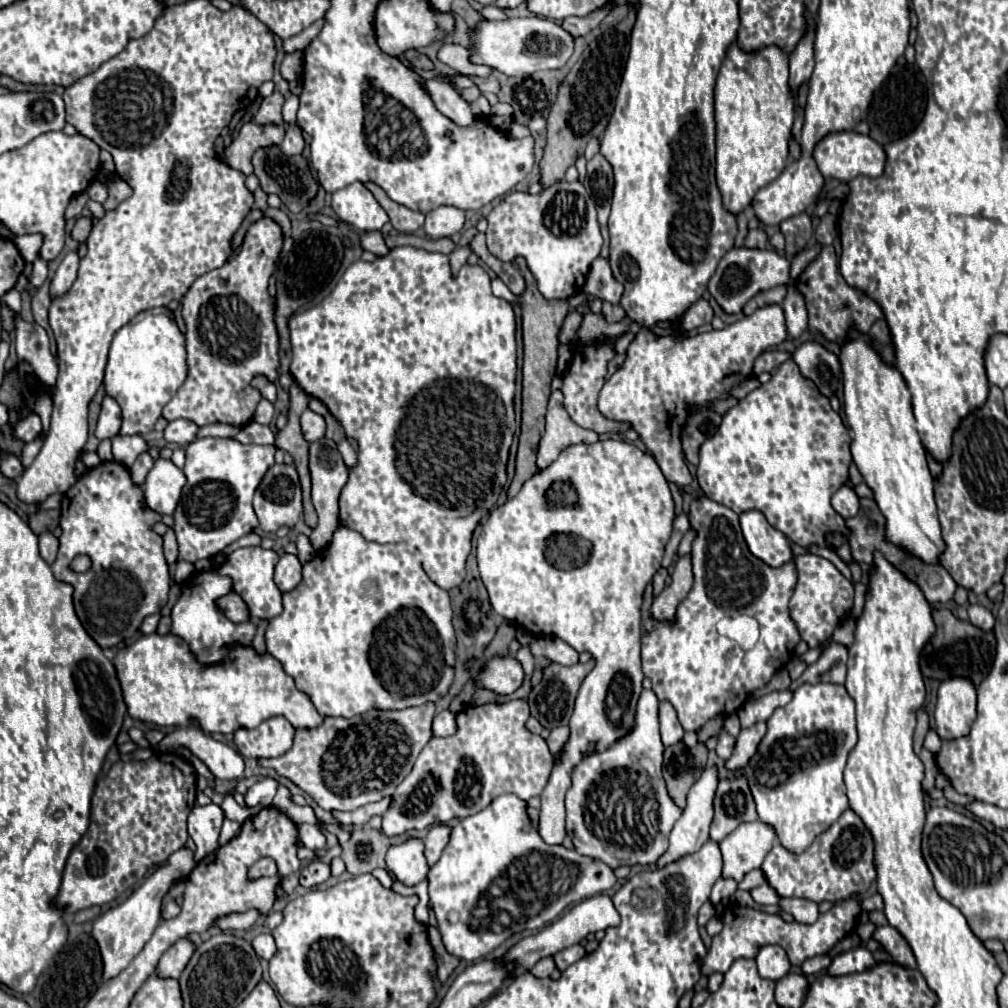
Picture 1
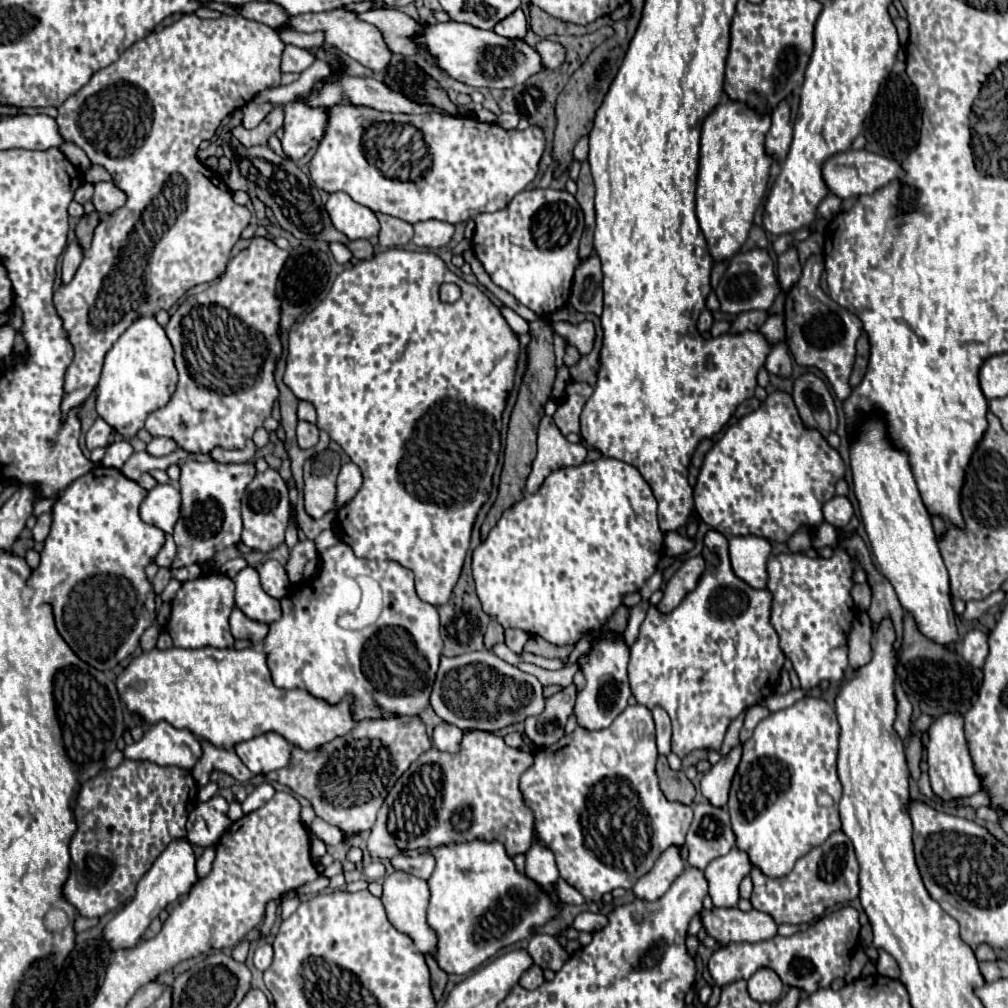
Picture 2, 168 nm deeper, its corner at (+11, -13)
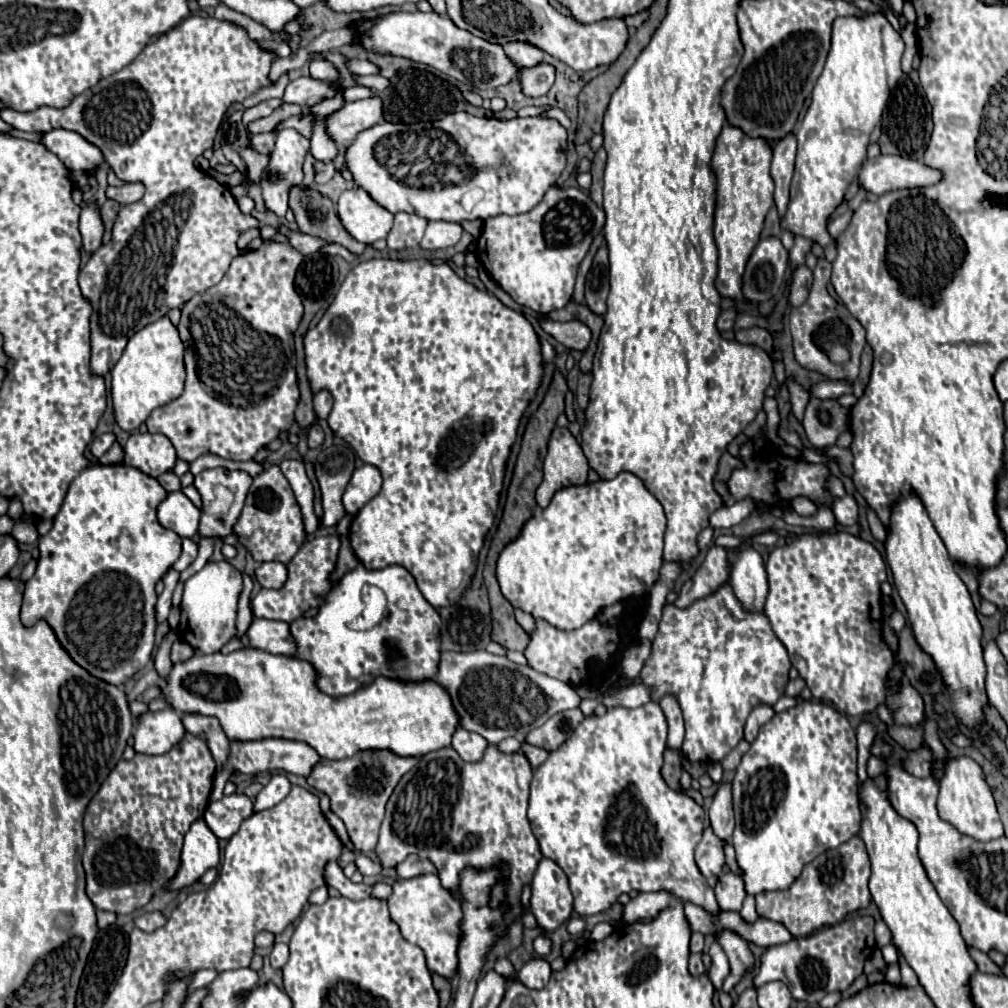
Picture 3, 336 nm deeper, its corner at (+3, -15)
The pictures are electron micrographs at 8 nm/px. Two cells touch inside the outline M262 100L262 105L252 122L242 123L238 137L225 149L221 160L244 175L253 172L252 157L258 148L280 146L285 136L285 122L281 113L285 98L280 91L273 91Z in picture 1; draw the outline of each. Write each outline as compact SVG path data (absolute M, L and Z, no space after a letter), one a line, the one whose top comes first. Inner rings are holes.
M275 90L273 92L270 97L264 98L261 102L262 105L260 105L256 117L253 120L257 125L286 125L281 113L285 98L280 91Z
M246 122L240 125L238 137L232 140L225 149L221 160L244 175L253 172L252 157L258 148L271 145L280 146L285 136L285 126L257 125L255 122Z

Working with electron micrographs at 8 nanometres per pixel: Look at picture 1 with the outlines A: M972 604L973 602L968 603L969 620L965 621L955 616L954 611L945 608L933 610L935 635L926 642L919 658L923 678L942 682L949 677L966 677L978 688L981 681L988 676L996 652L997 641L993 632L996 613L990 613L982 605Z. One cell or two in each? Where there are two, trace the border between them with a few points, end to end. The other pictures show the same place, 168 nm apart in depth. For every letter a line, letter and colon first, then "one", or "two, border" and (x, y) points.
A: two, border (969, 620), (979, 628), (986, 631), (992, 630)

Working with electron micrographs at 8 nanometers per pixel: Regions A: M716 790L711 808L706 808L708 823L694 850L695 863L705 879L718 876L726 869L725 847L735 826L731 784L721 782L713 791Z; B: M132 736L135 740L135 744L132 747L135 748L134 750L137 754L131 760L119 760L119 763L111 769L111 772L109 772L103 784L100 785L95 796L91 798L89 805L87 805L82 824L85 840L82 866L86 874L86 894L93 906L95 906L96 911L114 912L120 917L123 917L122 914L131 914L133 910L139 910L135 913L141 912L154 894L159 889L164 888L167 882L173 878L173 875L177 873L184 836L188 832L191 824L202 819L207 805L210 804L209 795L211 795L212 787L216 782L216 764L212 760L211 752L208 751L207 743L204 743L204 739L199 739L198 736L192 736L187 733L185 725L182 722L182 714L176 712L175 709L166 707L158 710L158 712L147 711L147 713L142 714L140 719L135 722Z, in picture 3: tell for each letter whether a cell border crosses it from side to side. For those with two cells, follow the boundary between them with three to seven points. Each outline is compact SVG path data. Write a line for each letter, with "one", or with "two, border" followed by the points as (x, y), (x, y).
A: two, border (708, 822), (720, 837), (729, 841)
B: two, border (186, 732), (165, 754), (137, 753)

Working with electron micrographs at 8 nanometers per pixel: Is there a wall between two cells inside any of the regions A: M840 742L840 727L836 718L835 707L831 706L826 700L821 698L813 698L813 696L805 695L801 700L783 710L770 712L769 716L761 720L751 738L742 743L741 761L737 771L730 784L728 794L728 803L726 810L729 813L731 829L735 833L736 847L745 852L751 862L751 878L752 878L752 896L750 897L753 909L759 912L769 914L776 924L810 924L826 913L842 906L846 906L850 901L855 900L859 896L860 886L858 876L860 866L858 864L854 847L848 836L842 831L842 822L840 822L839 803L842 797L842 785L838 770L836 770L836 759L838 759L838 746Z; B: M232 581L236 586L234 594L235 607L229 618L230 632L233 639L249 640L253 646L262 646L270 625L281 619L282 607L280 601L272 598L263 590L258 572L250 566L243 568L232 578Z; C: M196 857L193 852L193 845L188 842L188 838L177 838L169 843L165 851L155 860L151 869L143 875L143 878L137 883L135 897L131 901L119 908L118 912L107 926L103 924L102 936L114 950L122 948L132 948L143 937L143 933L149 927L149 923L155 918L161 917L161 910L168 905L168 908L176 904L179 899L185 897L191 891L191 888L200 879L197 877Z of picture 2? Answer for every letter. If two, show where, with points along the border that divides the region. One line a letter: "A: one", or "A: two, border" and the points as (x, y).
A: two, border (841, 830), (834, 831), (825, 841), (812, 847), (786, 875), (769, 877), (752, 867)
B: two, border (235, 607), (238, 607), (256, 621), (264, 621), (270, 624)
C: one

